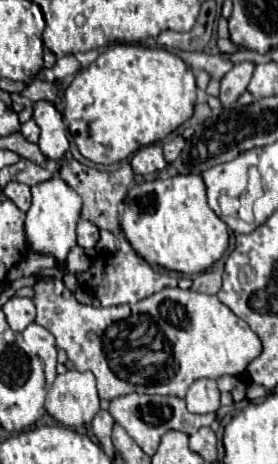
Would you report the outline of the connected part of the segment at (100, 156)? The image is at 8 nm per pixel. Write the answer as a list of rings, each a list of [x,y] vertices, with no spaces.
[[[116,44],[116,46],[108,46],[98,58],[96,62],[92,62],[88,68],[80,70],[74,80],[70,82],[70,86],[66,88],[64,92],[64,100],[66,100],[66,108],[64,108],[64,120],[68,122],[68,130],[80,150],[80,154],[92,162],[98,162],[98,164],[114,164],[114,162],[120,162],[124,158],[128,158],[132,152],[136,152],[138,148],[146,146],[146,144],[152,144],[152,142],[158,142],[162,138],[166,138],[172,130],[176,130],[180,124],[184,124],[192,112],[194,112],[194,102],[196,102],[196,80],[194,80],[194,72],[184,64],[184,60],[164,48],[142,48],[142,46],[124,46],[124,44]]]

